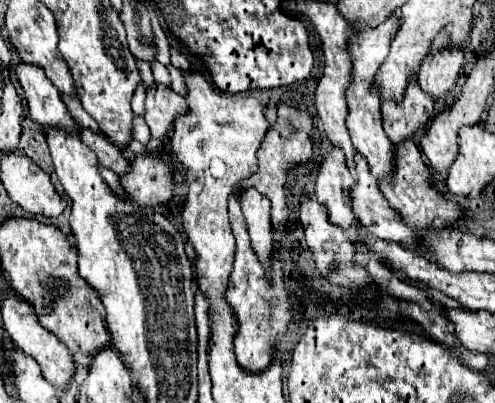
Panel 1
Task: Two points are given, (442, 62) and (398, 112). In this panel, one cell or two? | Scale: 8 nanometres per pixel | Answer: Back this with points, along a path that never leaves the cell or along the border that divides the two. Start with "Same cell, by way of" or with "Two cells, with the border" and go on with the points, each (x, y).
Two cells, with the border (416, 77), (417, 82), (420, 84), (420, 87), (426, 93), (428, 93), (428, 95), (431, 95), (435, 100)

